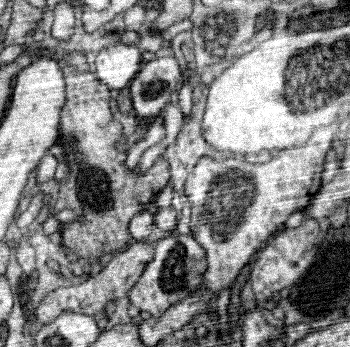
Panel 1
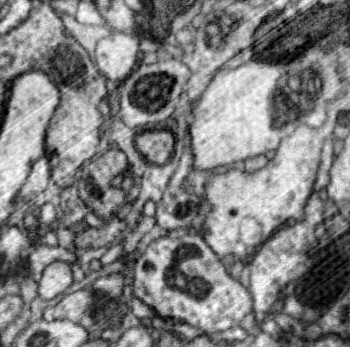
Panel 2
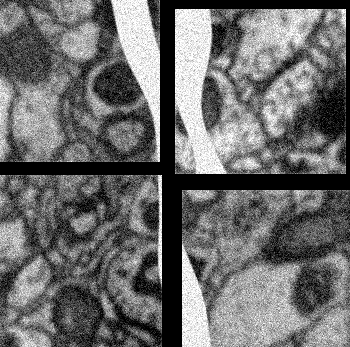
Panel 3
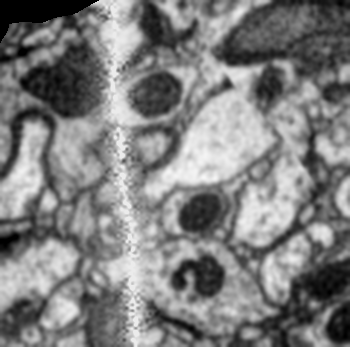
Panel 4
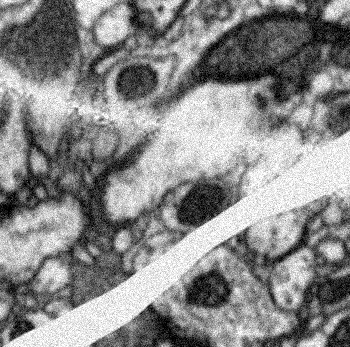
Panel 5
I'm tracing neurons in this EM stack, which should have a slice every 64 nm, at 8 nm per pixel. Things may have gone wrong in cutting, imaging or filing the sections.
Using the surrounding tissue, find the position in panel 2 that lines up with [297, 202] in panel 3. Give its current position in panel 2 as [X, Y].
[278, 15]

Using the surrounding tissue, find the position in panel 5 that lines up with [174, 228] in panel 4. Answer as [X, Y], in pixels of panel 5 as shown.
[170, 220]

